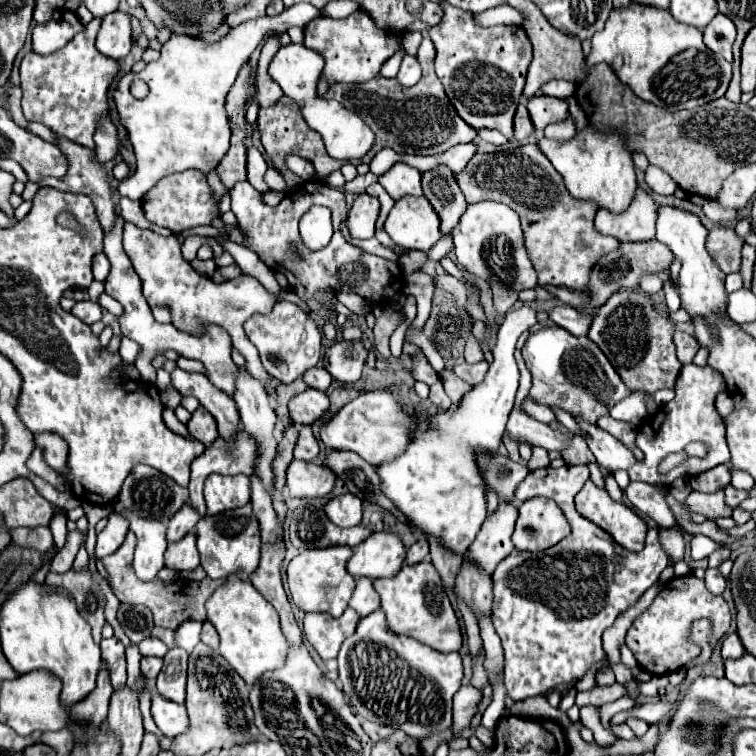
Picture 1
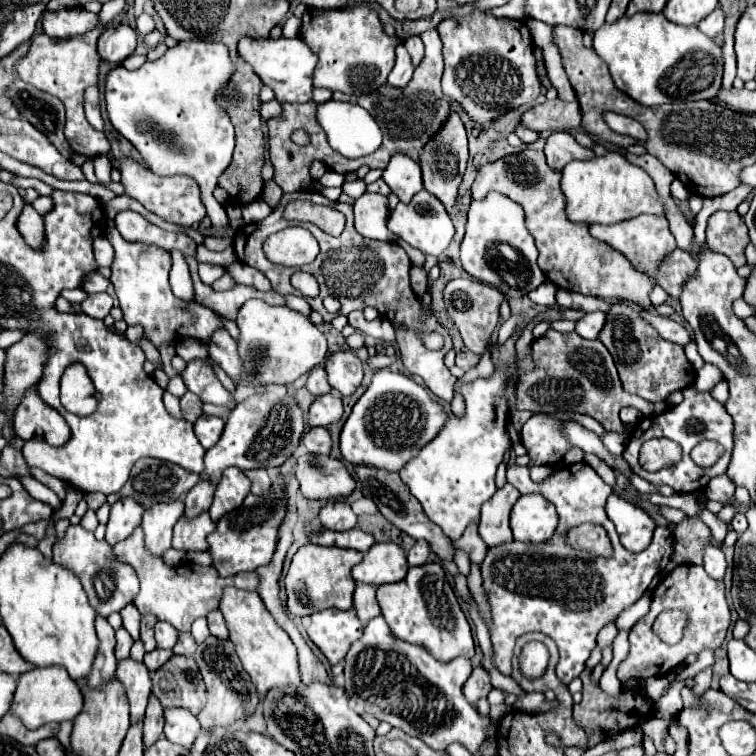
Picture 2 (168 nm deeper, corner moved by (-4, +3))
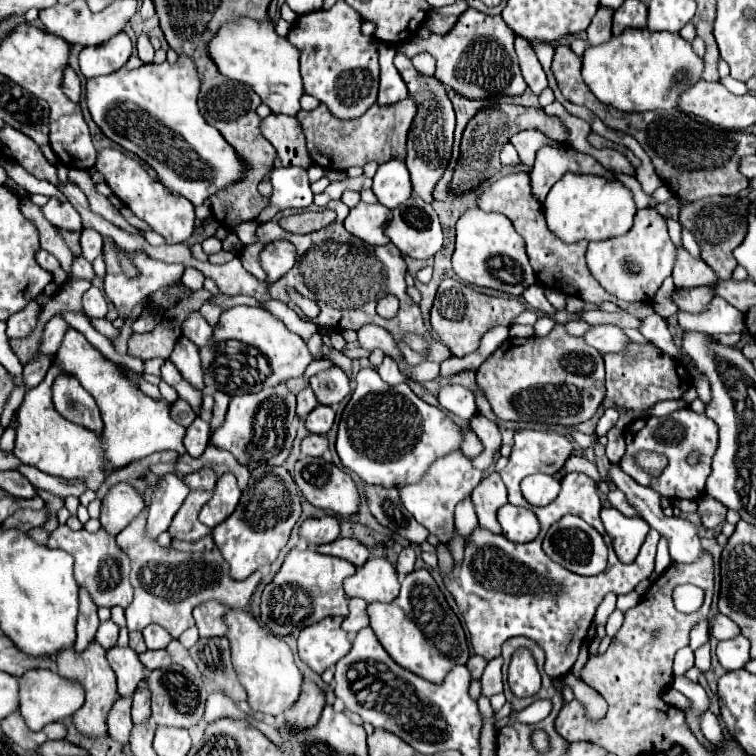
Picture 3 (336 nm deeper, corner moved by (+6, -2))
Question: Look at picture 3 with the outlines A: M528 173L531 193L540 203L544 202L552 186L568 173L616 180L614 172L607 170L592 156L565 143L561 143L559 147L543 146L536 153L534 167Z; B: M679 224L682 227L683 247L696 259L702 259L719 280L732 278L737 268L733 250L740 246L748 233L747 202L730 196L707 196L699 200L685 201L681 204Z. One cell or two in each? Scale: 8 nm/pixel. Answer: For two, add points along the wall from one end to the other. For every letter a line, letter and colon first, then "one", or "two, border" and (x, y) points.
A: one
B: two, border (682, 227), (685, 227), (693, 236), (699, 248), (701, 258)

